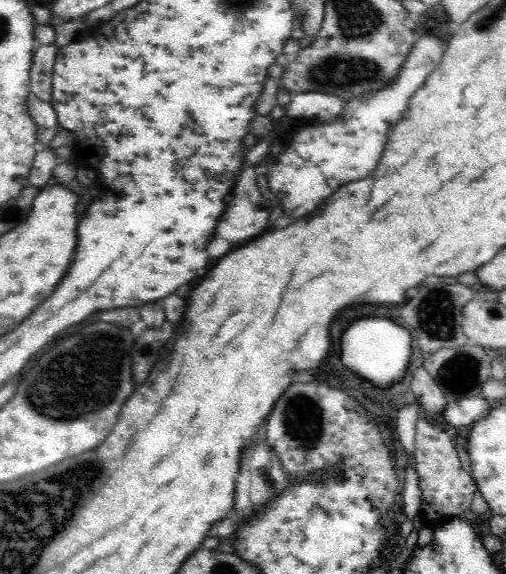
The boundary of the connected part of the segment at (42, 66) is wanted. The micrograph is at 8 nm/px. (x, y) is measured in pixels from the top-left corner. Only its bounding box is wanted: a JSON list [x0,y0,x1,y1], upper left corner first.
[30,44,58,103]

